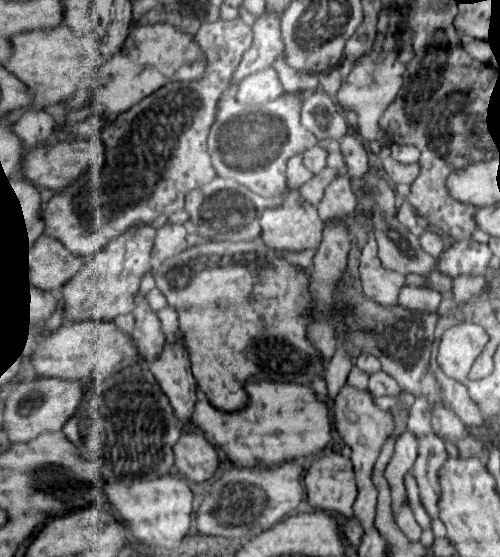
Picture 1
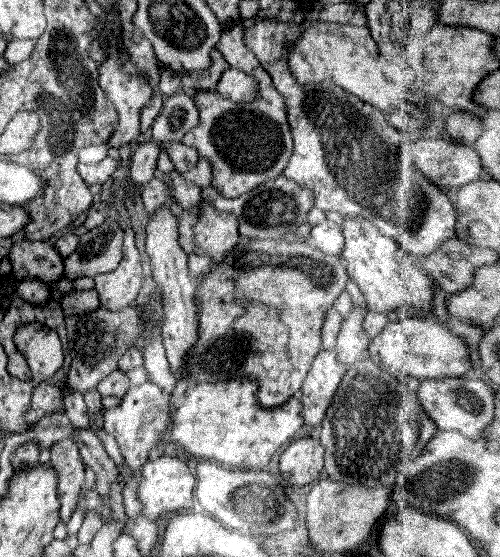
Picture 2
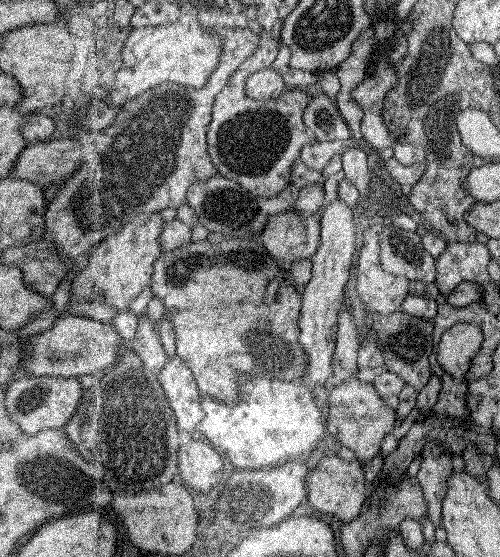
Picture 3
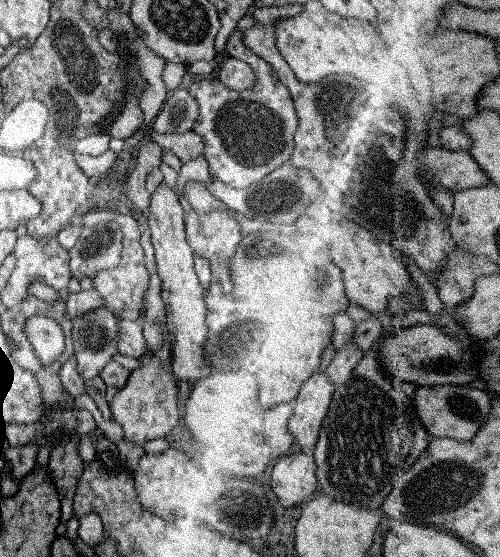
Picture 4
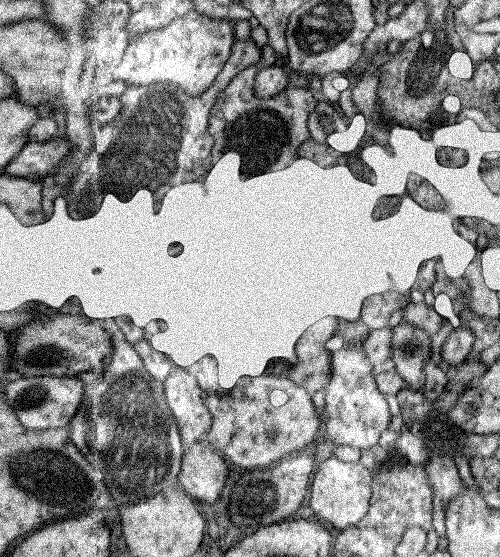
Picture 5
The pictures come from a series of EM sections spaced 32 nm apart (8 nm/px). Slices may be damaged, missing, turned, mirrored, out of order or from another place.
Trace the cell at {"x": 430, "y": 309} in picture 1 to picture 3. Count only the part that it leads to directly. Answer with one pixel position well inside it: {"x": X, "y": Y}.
{"x": 421, "y": 308}

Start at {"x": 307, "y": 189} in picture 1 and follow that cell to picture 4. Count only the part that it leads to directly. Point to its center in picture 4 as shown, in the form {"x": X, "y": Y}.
{"x": 202, "y": 201}

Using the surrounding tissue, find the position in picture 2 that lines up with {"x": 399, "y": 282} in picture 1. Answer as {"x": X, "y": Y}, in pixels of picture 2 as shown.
{"x": 100, "y": 282}

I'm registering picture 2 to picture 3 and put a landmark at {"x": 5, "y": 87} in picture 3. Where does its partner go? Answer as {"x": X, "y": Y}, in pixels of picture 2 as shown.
{"x": 494, "y": 87}

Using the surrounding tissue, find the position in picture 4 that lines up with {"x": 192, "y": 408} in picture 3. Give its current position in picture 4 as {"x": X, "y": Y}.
{"x": 303, "y": 417}

